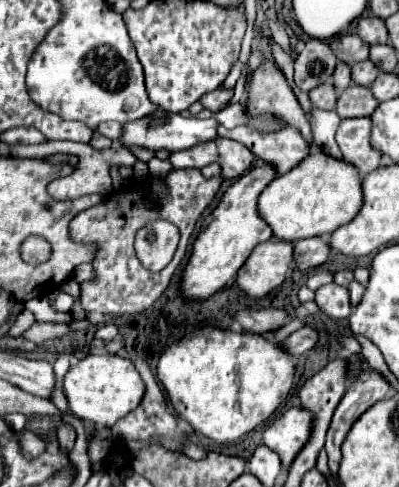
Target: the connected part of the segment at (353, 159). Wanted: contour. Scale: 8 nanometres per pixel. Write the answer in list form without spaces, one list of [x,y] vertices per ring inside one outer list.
[[[370,117],[360,119],[342,119],[336,131],[336,143],[344,155],[344,159],[358,167],[362,175],[378,169],[382,153],[372,147],[370,143]]]

